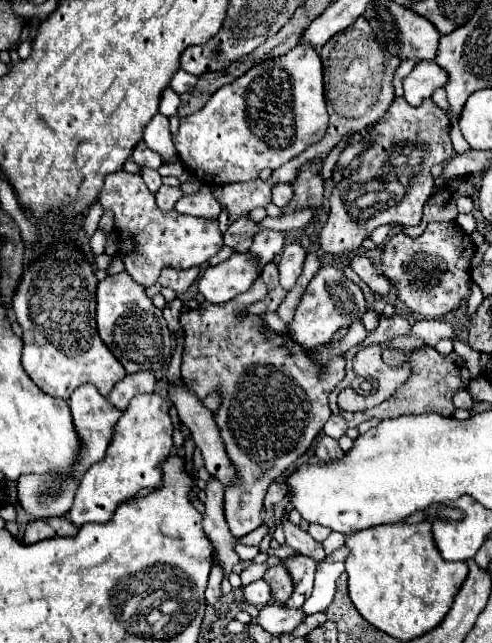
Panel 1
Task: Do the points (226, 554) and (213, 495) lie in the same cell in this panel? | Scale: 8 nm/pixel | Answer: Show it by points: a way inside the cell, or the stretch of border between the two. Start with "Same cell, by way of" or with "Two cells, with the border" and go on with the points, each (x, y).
Same cell, by way of (221, 525)

